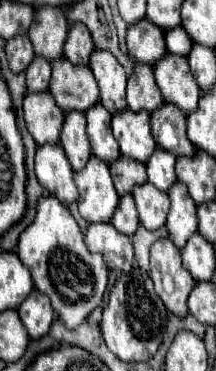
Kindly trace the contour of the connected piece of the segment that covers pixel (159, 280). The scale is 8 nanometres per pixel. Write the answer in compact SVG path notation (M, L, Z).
M170 238L158 240L150 250L150 276L154 282L154 292L164 302L166 310L176 318L188 314L188 294L196 286L196 280L182 266L180 250Z

